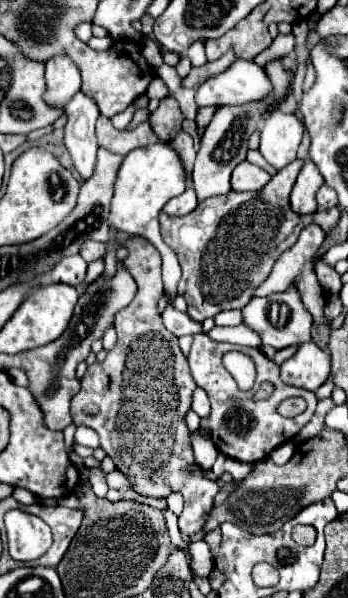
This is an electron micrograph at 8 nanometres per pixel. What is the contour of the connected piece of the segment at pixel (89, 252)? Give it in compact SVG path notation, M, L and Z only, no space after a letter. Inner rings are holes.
M84 241L82 247L80 247L80 255L82 255L88 263L104 257L104 251L106 251L106 245L104 245L104 243L98 243L98 241Z

